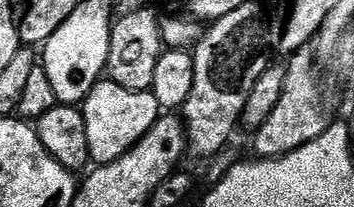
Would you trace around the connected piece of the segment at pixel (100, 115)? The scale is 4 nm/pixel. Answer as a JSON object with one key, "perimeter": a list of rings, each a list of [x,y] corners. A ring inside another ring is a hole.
{"perimeter":[[[111,80],[97,82],[88,94],[88,99],[82,103],[82,109],[86,120],[86,136],[90,139],[90,156],[96,164],[121,158],[157,125],[156,117],[162,114],[158,100],[151,92],[122,88]]]}

